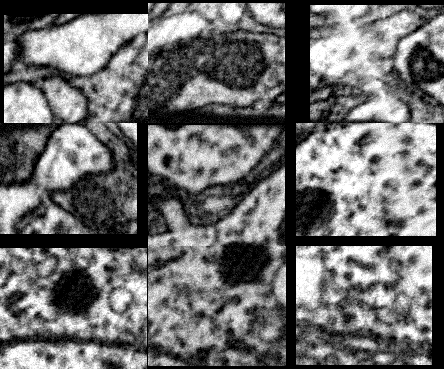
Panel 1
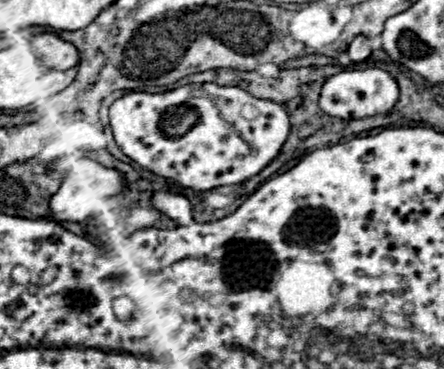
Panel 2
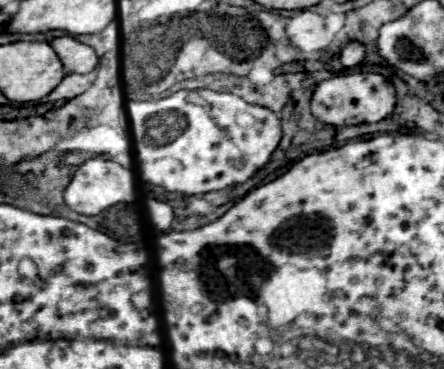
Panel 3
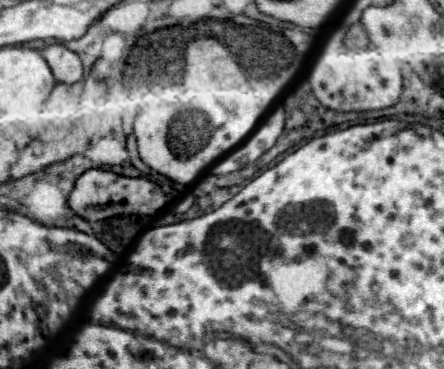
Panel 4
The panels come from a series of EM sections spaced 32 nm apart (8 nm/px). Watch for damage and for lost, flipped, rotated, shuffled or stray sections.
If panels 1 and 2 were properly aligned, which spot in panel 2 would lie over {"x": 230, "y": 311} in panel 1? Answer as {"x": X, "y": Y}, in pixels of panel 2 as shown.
{"x": 234, "y": 316}

